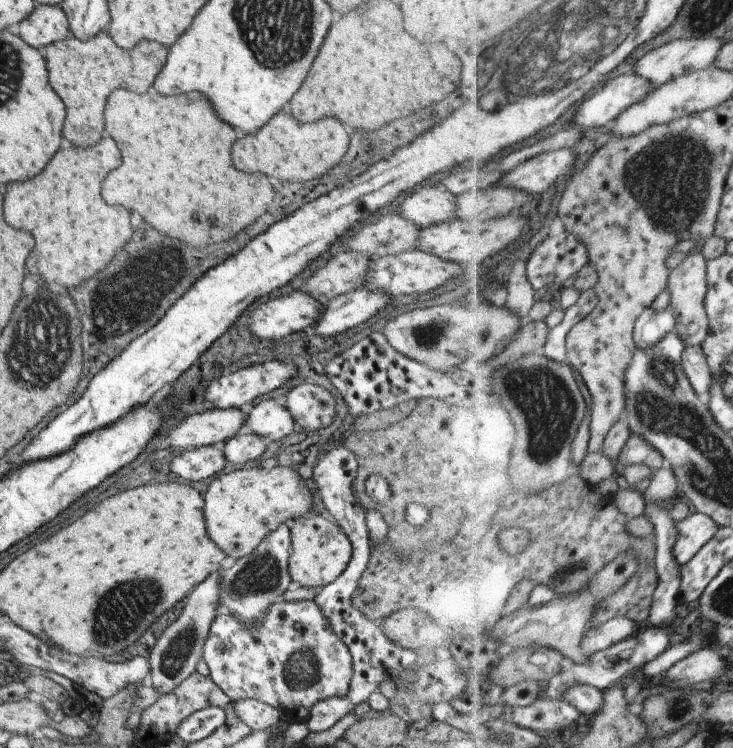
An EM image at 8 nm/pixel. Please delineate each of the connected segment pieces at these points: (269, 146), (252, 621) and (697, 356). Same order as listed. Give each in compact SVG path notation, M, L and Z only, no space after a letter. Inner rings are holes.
M284 112L276 114L256 136L242 136L232 146L232 162L242 172L262 172L286 182L306 182L332 170L348 150L348 134L334 118L302 126Z
M280 525L270 535L266 535L250 555L238 558L234 566L222 571L219 584L219 610L227 611L245 627L259 625L269 608L282 600L288 584L292 581L289 573L290 551L290 526Z
M689 346L683 354L683 367L692 381L697 393L711 394L714 372L704 347Z

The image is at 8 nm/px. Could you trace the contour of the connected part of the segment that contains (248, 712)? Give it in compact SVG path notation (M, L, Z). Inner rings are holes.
M258 699L234 700L235 713L252 731L265 731L280 720L280 711Z

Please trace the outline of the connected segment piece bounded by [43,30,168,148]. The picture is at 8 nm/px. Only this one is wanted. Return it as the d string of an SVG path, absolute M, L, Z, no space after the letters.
M106 30L86 42L70 35L66 40L49 44L43 51L50 86L66 104L64 136L74 146L94 146L104 132L104 106L110 92L116 88L144 94L166 64L166 48L154 42L142 42L132 52L118 48Z

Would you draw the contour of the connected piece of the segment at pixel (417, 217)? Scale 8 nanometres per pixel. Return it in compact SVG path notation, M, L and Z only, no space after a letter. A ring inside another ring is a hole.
M444 184L424 186L409 195L400 206L400 214L420 228L457 218L457 195L452 194Z

